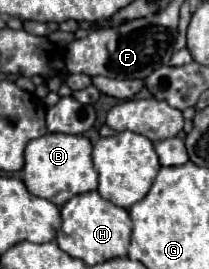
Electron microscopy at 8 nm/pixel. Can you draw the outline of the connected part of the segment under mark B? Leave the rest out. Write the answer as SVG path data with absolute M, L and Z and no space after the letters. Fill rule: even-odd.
M45 134L35 138L25 148L25 166L21 170L21 180L27 190L39 198L63 206L73 194L83 194L97 190L97 172L91 162L91 142L85 136L73 134Z

